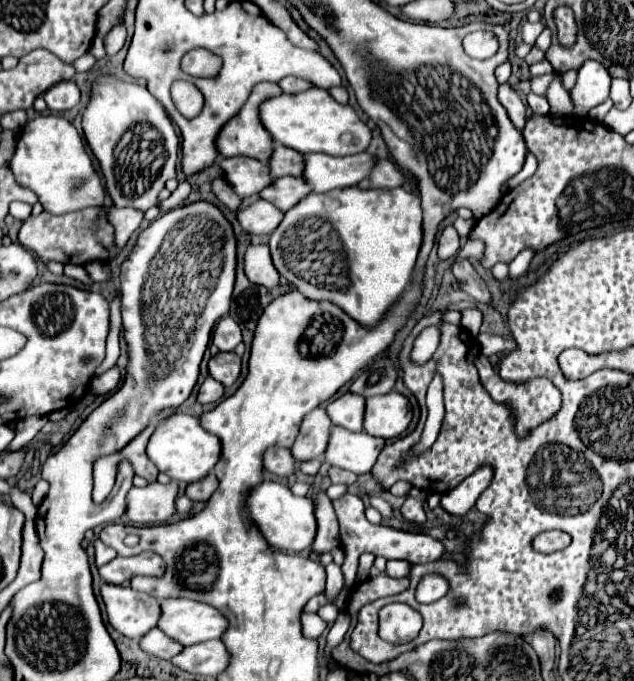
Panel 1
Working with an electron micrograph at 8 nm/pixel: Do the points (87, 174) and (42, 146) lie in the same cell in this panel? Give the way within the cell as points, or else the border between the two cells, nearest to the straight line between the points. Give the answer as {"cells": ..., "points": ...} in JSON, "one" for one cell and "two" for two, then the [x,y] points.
{"cells":"one","points":[[65,159]]}

